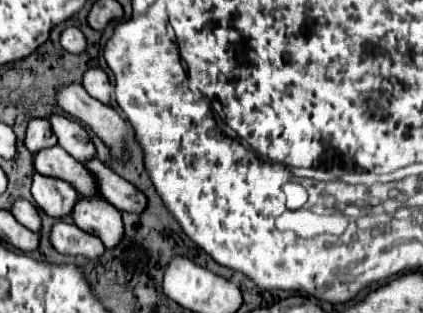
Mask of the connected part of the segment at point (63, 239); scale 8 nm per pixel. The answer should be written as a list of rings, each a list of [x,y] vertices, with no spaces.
[[[58,220],[50,230],[50,242],[60,254],[96,258],[104,252],[104,244],[98,236],[80,230],[76,224]]]

